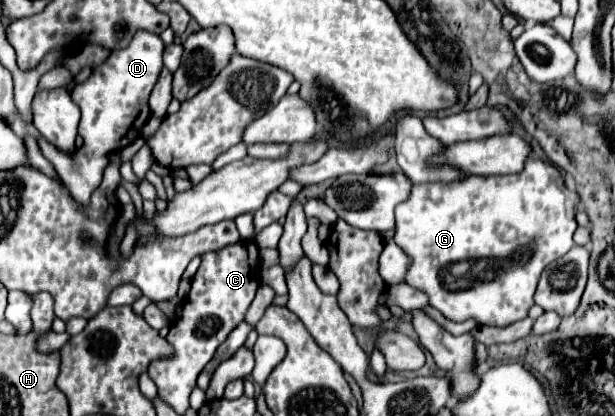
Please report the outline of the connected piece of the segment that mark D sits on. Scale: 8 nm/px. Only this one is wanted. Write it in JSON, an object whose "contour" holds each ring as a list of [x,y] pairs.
{"contour":[[[138,30],[132,42],[122,50],[112,50],[110,56],[92,68],[92,74],[88,80],[76,84],[72,90],[72,100],[78,104],[81,112],[81,120],[90,120],[90,128],[86,128],[86,138],[80,148],[74,152],[62,152],[46,140],[38,140],[44,156],[52,162],[56,168],[60,180],[66,184],[74,200],[88,204],[92,192],[100,184],[100,176],[104,174],[104,168],[108,164],[106,154],[112,150],[120,150],[128,144],[132,144],[142,134],[142,126],[150,118],[148,98],[158,82],[158,76],[162,72],[162,40],[158,34]]]}

